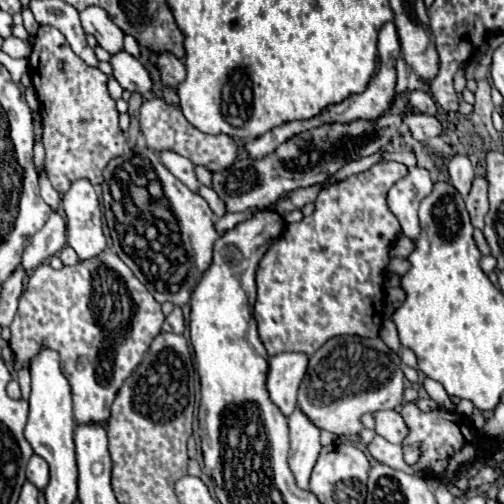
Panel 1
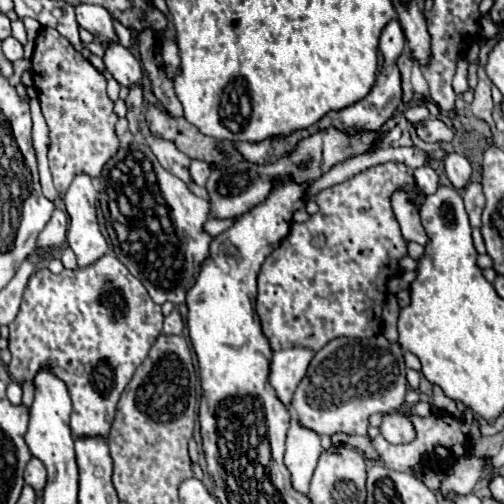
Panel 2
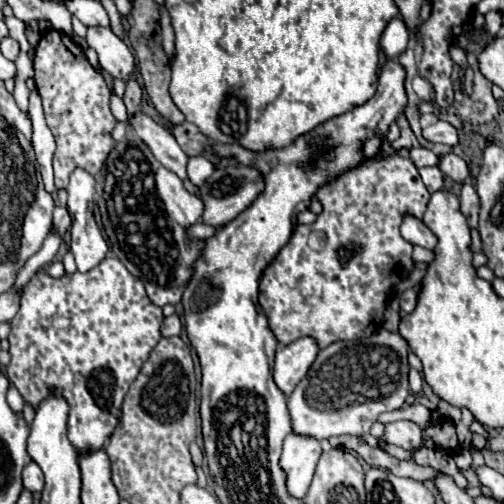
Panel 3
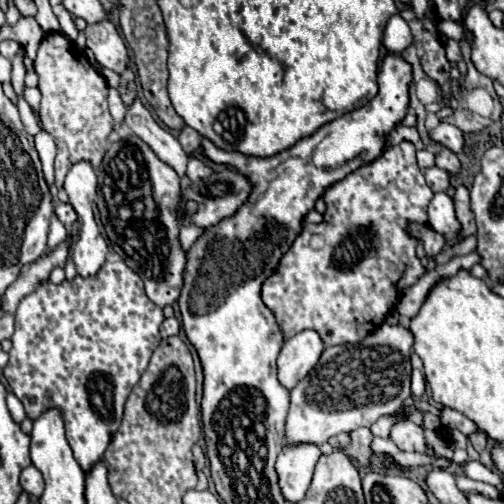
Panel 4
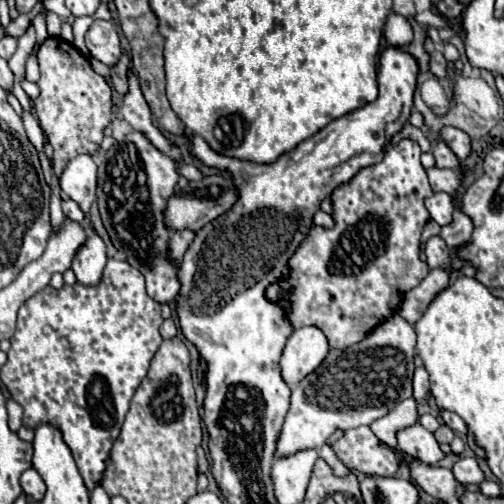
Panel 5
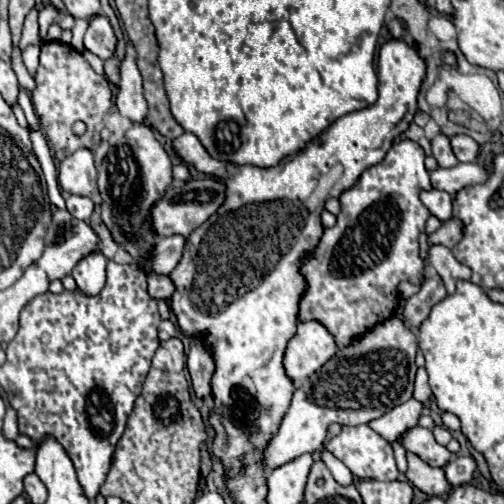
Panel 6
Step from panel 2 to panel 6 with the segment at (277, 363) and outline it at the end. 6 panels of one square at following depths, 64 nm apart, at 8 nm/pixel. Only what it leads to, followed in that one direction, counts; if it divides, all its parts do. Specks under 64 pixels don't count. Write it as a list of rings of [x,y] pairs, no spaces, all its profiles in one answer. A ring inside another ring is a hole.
[[[316,320],[300,322],[298,332],[288,342],[284,354],[284,368],[288,376],[298,382],[320,370],[336,352],[336,340],[324,324]]]

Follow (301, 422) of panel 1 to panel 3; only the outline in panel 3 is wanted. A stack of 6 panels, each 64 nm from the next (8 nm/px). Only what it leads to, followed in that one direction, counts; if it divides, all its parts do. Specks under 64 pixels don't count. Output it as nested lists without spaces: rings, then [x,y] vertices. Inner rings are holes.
[[[288,434],[284,440],[280,468],[286,472],[286,488],[294,498],[304,498],[322,454],[320,442],[308,436]]]

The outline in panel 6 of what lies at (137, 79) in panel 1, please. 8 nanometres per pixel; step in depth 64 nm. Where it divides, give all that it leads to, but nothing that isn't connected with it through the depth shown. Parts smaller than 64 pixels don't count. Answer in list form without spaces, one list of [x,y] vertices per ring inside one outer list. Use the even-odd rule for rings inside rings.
[[[96,14],[90,18],[90,24],[88,24],[88,30],[84,36],[84,46],[86,46],[86,50],[94,52],[102,60],[112,56],[112,52],[116,48],[116,38],[114,38],[112,26],[106,16]]]

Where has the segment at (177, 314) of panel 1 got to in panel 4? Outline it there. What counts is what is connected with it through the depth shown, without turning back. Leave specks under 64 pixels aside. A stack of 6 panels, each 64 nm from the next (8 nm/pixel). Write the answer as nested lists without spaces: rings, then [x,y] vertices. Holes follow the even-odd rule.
[[[166,318],[166,320],[162,322],[162,326],[160,326],[162,338],[174,336],[174,334],[178,334],[178,330],[180,330],[180,326],[178,326],[178,320],[176,320],[176,318]]]

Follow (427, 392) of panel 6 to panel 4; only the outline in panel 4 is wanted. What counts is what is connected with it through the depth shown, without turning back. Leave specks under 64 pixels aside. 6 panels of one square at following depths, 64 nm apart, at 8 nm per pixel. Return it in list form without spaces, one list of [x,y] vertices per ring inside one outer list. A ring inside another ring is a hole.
[[[414,370],[412,372],[412,396],[414,398],[420,398],[420,396],[424,396],[424,392],[426,392],[424,372],[422,370]]]

